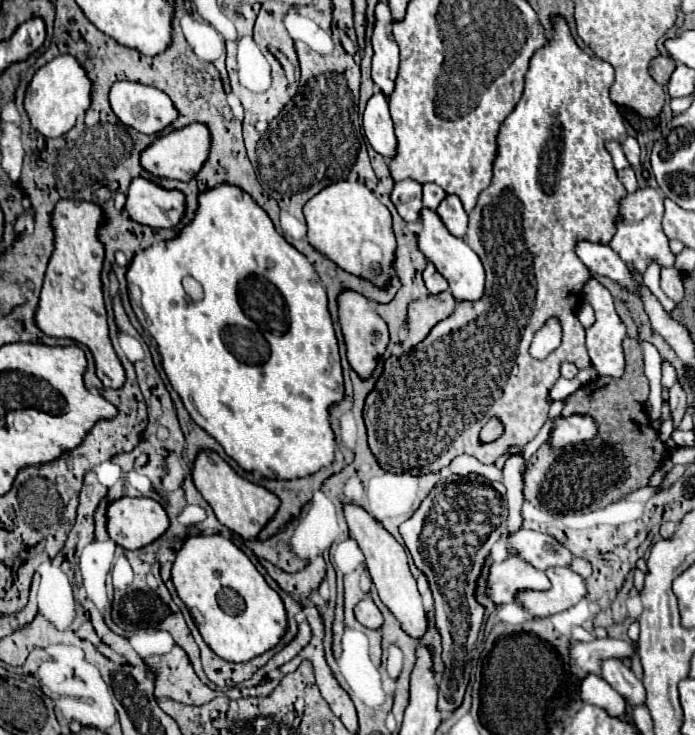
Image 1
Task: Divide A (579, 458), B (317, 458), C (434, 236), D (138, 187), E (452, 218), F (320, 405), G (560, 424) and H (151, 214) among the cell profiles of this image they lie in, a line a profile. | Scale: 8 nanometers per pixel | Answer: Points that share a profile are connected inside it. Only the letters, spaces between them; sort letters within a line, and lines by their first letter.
A
B F
C
D H
E
G

